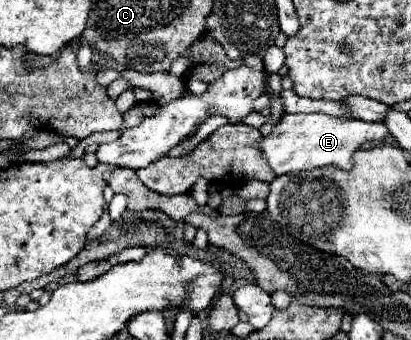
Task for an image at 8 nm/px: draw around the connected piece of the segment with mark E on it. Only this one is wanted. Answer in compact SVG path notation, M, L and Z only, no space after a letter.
M285 114L269 136L259 140L259 150L265 156L275 176L283 176L299 170L313 170L323 166L337 166L341 170L351 170L351 156L365 142L385 142L391 140L391 132L385 124L333 118L327 114Z

